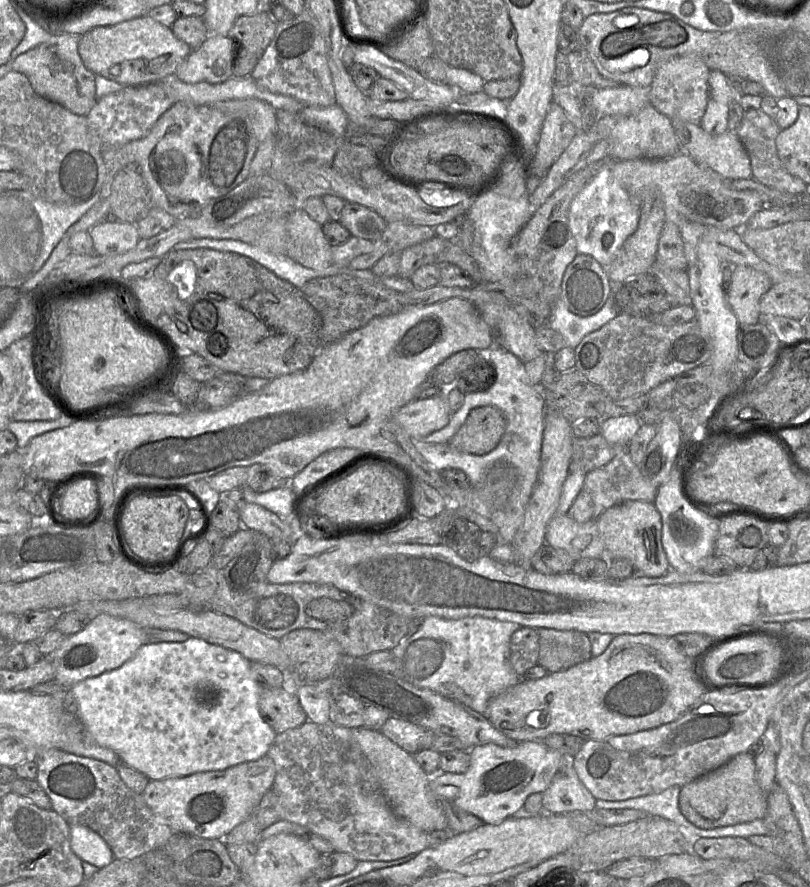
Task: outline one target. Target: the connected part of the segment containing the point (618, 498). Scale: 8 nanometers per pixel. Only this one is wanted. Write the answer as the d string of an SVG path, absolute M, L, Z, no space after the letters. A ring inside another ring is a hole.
M620 450L606 465L585 474L583 490L591 495L593 519L597 519L607 509L625 501L653 503L658 487L647 482L626 450Z

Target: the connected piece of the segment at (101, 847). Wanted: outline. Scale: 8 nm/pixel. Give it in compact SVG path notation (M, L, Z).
M70 825L70 844L73 852L85 862L103 868L115 858L106 841L92 829L83 825Z

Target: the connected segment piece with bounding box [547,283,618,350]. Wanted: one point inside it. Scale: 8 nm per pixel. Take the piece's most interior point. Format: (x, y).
(573, 328)

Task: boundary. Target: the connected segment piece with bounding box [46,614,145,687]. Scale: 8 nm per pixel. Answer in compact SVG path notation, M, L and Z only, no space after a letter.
M100 614L83 630L67 636L49 657L54 667L54 679L65 687L90 677L114 670L131 659L145 644L145 629L135 622Z

